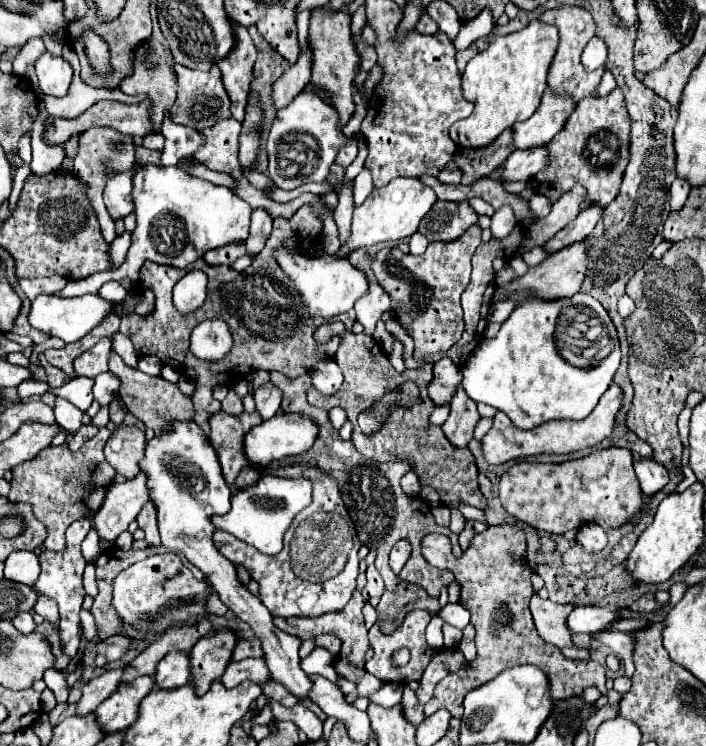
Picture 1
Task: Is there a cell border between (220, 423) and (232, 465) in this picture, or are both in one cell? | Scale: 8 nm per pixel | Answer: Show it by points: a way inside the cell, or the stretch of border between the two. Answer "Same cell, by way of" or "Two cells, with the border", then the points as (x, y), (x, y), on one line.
Same cell, by way of (238, 461)

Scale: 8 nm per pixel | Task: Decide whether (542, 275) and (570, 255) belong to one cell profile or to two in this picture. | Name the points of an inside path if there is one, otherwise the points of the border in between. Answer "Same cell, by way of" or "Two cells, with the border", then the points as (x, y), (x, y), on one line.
Same cell, by way of (558, 268)

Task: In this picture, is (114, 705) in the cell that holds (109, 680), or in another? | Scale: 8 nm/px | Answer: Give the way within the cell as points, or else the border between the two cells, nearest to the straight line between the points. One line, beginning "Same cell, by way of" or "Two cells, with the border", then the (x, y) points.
Two cells, with the border (94, 712), (97, 706), (100, 706), (109, 696), (112, 696), (117, 691), (120, 684)

